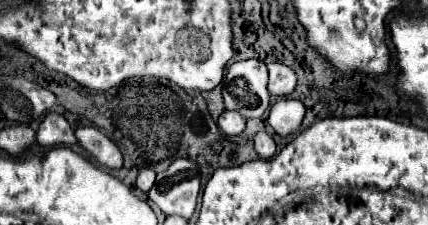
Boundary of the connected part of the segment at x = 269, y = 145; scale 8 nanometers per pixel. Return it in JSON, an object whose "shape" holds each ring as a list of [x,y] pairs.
{"shape":[[[265,130],[257,132],[255,134],[255,152],[261,156],[261,158],[271,158],[275,156],[275,140],[271,138],[271,134],[267,134]]]}

